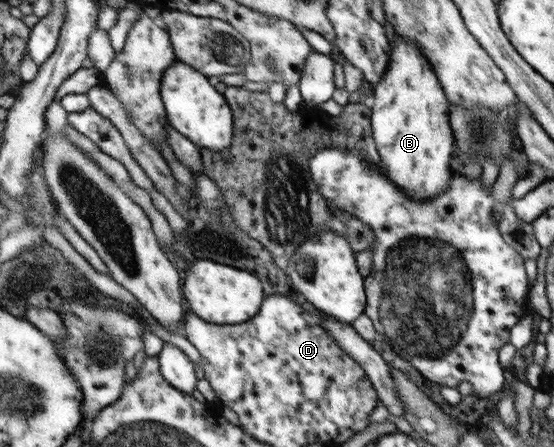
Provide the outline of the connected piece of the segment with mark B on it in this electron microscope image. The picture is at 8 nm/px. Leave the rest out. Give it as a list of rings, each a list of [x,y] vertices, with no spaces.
[[[401,34],[391,44],[389,67],[381,78],[372,92],[371,129],[382,167],[411,198],[430,200],[449,188],[453,176],[450,158],[457,151],[449,123],[450,102],[431,64]]]

